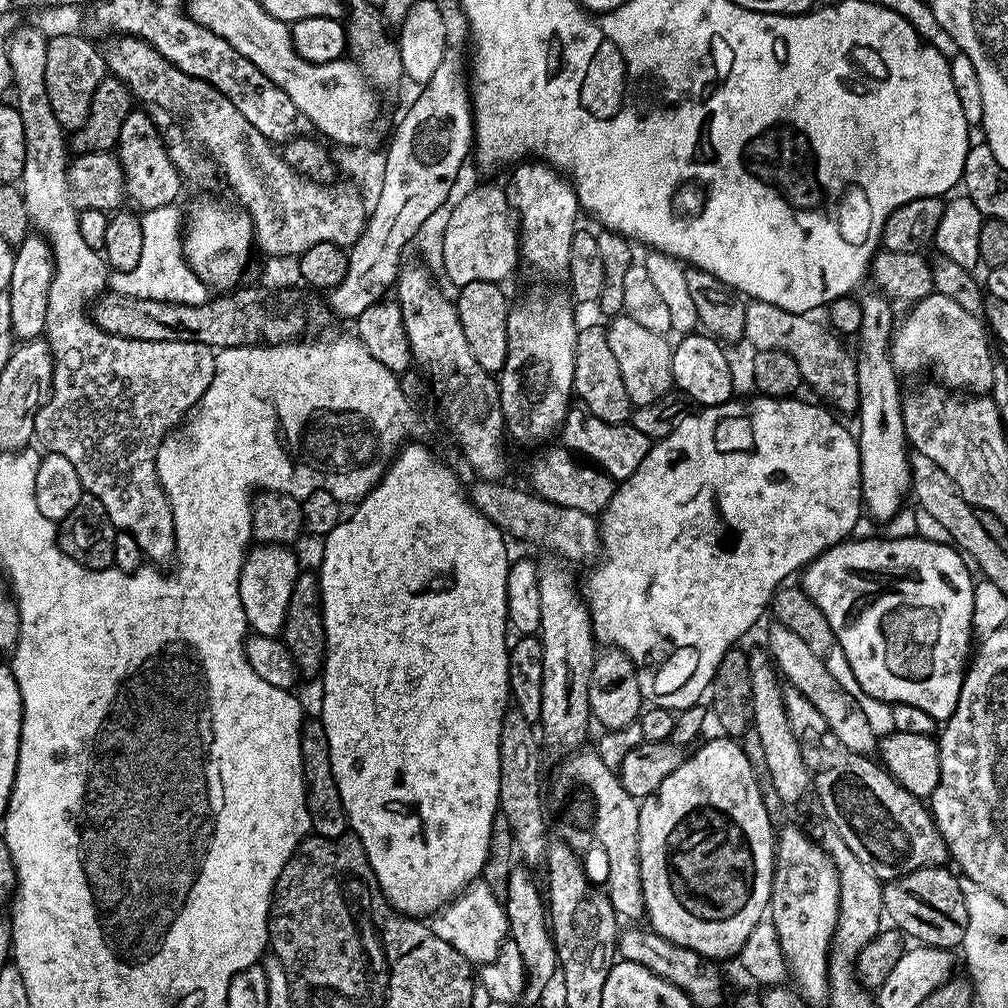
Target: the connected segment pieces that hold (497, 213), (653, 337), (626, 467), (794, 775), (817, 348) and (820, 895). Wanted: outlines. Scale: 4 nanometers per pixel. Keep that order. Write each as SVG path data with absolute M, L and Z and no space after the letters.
M503 187L476 188L454 204L440 240L440 260L449 282L457 289L470 282L504 282L521 259L518 221L507 191Z
M623 314L611 317L609 324L612 325L607 325L606 328L608 345L610 350L614 350L614 358L618 362L618 370L622 374L622 380L626 386L626 394L630 394L633 405L636 408L641 408L642 406L661 403L669 395L667 392L673 391L674 388L672 383L673 345L670 343L669 337L662 334L654 334L654 330L645 330L643 326L638 326L638 322L634 322L634 318Z
M583 406L569 407L568 417L564 419L563 436L563 447L573 454L587 458L593 465L603 468L617 482L630 478L634 470L642 466L642 458L646 458L646 454L653 446L653 441L649 440L646 434L642 434L642 430L633 428L631 423L602 422L602 418L598 418Z
M767 651L748 652L750 662L750 690L754 690L754 714L752 728L762 741L766 753L766 762L770 769L770 779L778 789L778 798L782 798L785 805L796 804L804 795L809 795L812 788L812 773L800 753L798 738L794 738L794 730L790 730L790 718L786 714L784 705L784 688L782 677L772 662Z
M753 300L746 307L744 340L752 343L756 350L777 348L790 354L790 358L798 362L798 370L802 370L802 378L807 387L810 386L818 395L825 396L829 400L827 403L837 413L855 413L859 406L859 386L853 353L844 349L845 341L831 327L823 323L820 325L812 319L816 318L802 312L787 312L770 302Z
M784 828L781 832L779 829L776 836L776 862L772 870L770 923L778 934L778 942L782 946L784 961L788 964L788 975L795 991L809 1005L823 1005L828 998L828 951L832 948L838 920L840 887L834 862L809 833L808 836L800 828Z

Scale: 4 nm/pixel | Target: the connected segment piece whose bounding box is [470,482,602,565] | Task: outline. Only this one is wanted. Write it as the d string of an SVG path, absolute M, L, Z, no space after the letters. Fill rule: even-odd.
M476 482L472 492L470 488L471 503L476 505L476 509L487 520L495 522L501 532L511 539L513 536L516 540L529 540L532 544L550 548L554 551L551 553L573 565L591 565L601 555L600 526L597 517L582 514L582 510L551 504L531 491L523 492L520 488L507 488L506 485L504 482Z

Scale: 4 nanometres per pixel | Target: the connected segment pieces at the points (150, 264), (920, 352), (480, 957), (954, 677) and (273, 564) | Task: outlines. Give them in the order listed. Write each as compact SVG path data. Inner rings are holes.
M176 204L158 206L158 210L144 212L144 253L129 272L112 272L111 291L126 294L130 298L154 298L166 302L178 302L186 306L202 306L210 299L210 288L194 274L184 257L184 233L182 231L182 212Z
M933 290L926 298L922 298L917 302L917 304L911 305L911 307L907 309L907 312L908 317L906 317L904 321L901 319L899 323L895 325L895 332L891 339L892 362L898 373L905 374L905 372L918 372L922 368L933 368L933 370L936 371L937 378L940 379L937 381L943 382L949 389L964 390L960 388L969 388L967 391L972 394L984 394L991 389L992 383L994 382L994 370L997 365L992 361L993 341L990 339L990 332L983 319L978 318L974 314L970 314L970 310L962 310L962 306L958 306L958 302L954 302L952 299L946 298L943 294L935 290Z
M483 878L464 889L455 900L443 905L431 917L430 927L442 942L450 942L458 954L467 958L473 966L488 964L496 959L500 946L509 935L508 915L504 912L504 905L497 896L486 886Z
M919 534L881 539L849 538L833 544L803 569L802 587L818 610L826 614L826 622L830 622L839 651L844 651L841 652L842 658L850 670L854 670L856 688L864 691L865 697L890 705L918 706L918 710L926 710L930 718L946 722L958 706L973 647L973 569L952 544L927 540Z
M260 544L249 551L240 571L239 598L251 631L260 636L275 637L283 631L286 607L299 573L297 558L285 545Z

